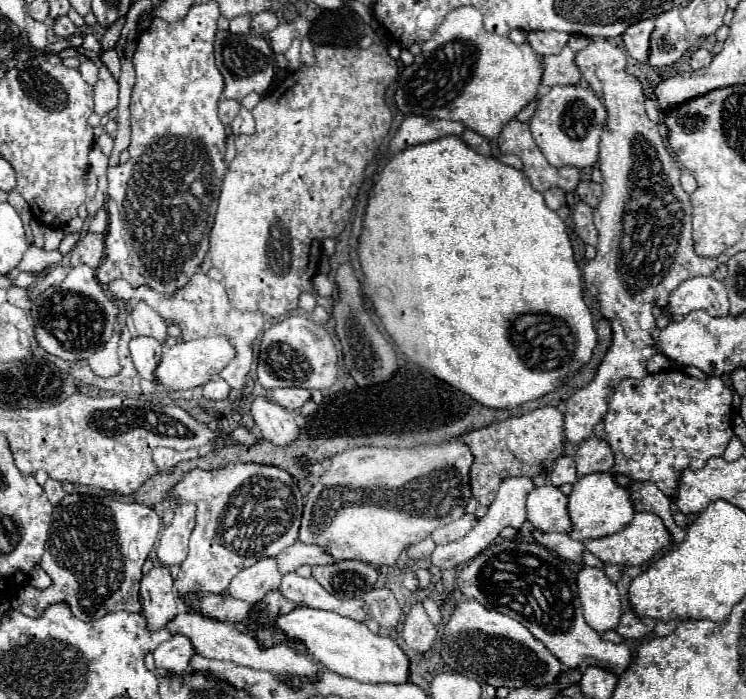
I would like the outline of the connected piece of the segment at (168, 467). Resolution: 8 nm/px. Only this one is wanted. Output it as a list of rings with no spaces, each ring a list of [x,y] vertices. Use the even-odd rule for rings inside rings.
[[[156,447],[152,453],[152,459],[160,471],[172,471],[180,461],[184,459],[196,459],[198,449],[188,449],[188,451],[174,451],[168,447]]]

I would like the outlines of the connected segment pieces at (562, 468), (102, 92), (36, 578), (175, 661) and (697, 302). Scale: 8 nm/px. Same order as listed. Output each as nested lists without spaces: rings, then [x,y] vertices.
[[[560,457],[554,461],[550,471],[550,483],[554,487],[560,487],[564,483],[576,483],[576,465],[572,457]]]
[[[82,47],[78,51],[82,55],[86,55],[88,59],[92,59],[92,61],[98,63],[100,75],[98,75],[98,81],[94,85],[94,111],[102,117],[102,115],[110,113],[112,109],[116,109],[116,105],[118,105],[118,81],[110,75],[110,71],[100,61],[100,53],[84,51]]]
[[[34,567],[34,569],[30,571],[30,579],[28,579],[28,583],[30,583],[32,587],[46,589],[46,587],[52,585],[52,579],[42,571],[42,567]]]
[[[176,633],[176,635],[172,635],[172,639],[168,639],[156,647],[154,661],[156,661],[158,669],[182,675],[190,667],[190,659],[194,655],[196,655],[196,649],[190,643],[190,639],[186,639],[186,635],[182,635],[182,633]]]
[[[712,275],[692,277],[680,283],[670,295],[668,311],[672,315],[688,315],[694,309],[704,309],[714,317],[728,315],[730,305],[726,285]]]

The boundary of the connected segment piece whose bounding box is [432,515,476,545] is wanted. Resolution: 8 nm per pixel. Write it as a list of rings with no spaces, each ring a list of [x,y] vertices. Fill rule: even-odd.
[[[464,515],[462,519],[446,525],[446,527],[438,527],[432,537],[436,541],[436,545],[444,545],[444,543],[450,543],[450,541],[456,541],[460,537],[464,537],[476,523],[476,517],[474,515]]]

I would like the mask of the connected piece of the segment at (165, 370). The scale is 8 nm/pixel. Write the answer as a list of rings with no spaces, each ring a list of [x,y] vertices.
[[[206,337],[206,339],[180,341],[162,353],[162,359],[154,371],[154,377],[166,389],[200,387],[200,385],[208,383],[212,377],[216,377],[230,363],[230,359],[234,359],[234,355],[236,355],[236,351],[226,337]]]

